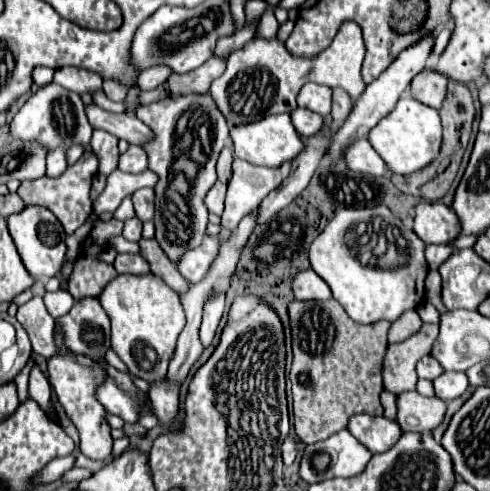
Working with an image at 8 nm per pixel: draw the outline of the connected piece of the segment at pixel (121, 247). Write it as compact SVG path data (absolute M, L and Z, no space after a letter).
M116 236L116 238L112 238L112 240L108 240L108 244L110 244L110 248L114 248L116 252L136 252L138 254L138 244L136 242L128 242L128 240L124 240L122 236Z

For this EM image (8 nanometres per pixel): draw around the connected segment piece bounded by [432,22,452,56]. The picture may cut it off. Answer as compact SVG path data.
M450 22L450 24L446 25L435 37L434 46L432 50L433 55L440 56L442 54L442 52L444 51L449 42L451 34L452 34L452 24Z

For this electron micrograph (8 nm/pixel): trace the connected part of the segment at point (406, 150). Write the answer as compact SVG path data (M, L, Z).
M402 96L396 108L368 132L368 142L394 174L412 174L438 158L442 144L442 126L438 110L424 106L414 98Z

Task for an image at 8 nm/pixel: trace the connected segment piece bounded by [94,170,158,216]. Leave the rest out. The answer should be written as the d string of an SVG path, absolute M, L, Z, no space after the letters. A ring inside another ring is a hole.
M114 170L106 180L106 188L94 200L96 216L100 216L104 212L114 212L126 196L130 196L134 190L144 188L144 186L152 188L156 184L156 180L158 180L156 174L152 174L150 170L144 170L144 172L134 174L134 176L120 172L120 170Z

